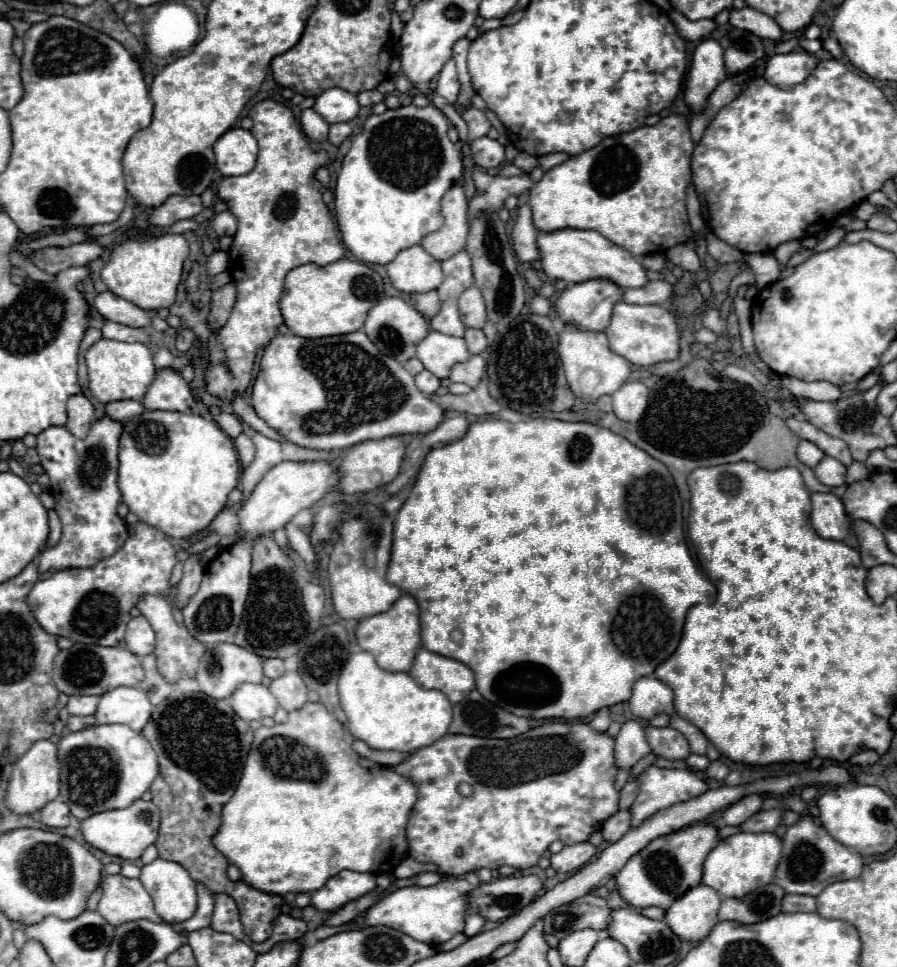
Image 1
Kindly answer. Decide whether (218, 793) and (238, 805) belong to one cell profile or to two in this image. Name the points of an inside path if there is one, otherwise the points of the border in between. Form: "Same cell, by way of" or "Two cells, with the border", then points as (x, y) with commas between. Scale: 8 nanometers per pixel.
Two cells, with the border (231, 864), (228, 858), (215, 848), (213, 838), (217, 835), (222, 824), (223, 806), (235, 795), (235, 790), (239, 785), (253, 740)

